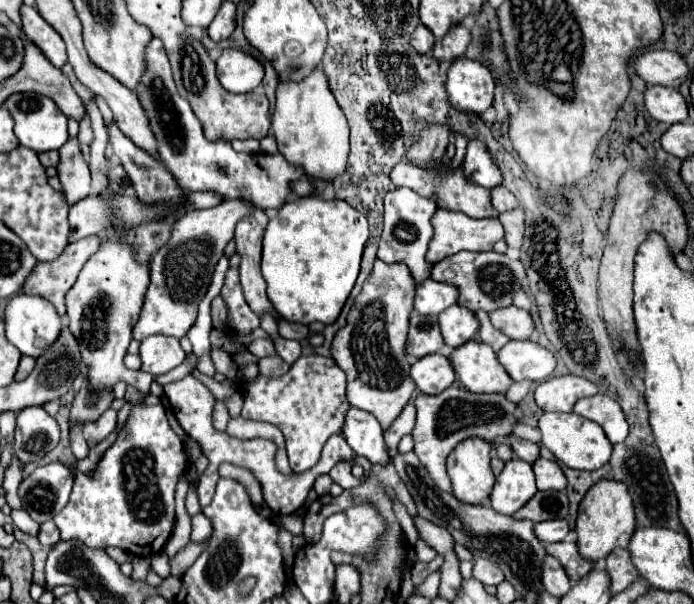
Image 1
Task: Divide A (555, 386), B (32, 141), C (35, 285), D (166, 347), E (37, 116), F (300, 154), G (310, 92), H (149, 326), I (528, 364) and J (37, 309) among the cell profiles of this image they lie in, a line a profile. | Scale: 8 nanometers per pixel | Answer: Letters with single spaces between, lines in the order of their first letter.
A
B E
C
D
F G
H
I
J

